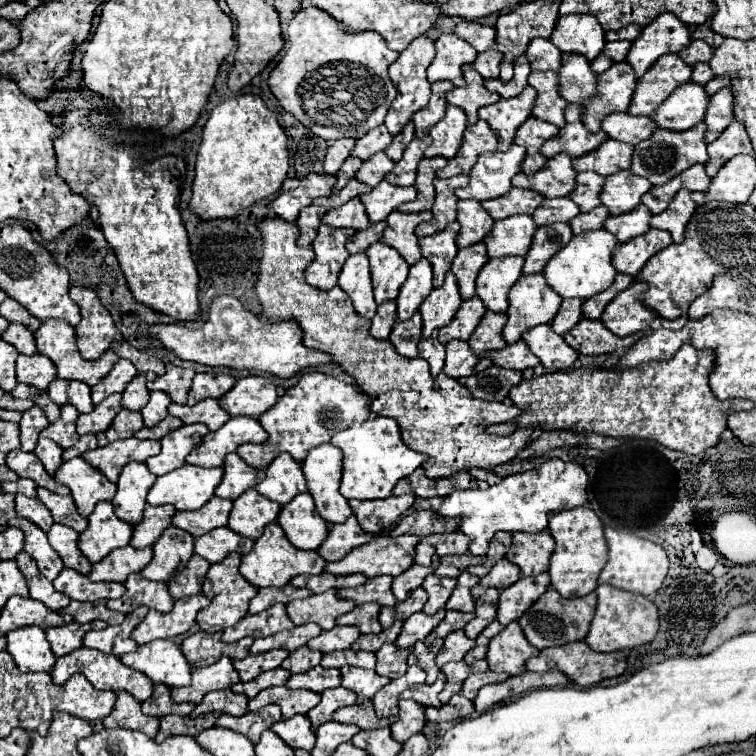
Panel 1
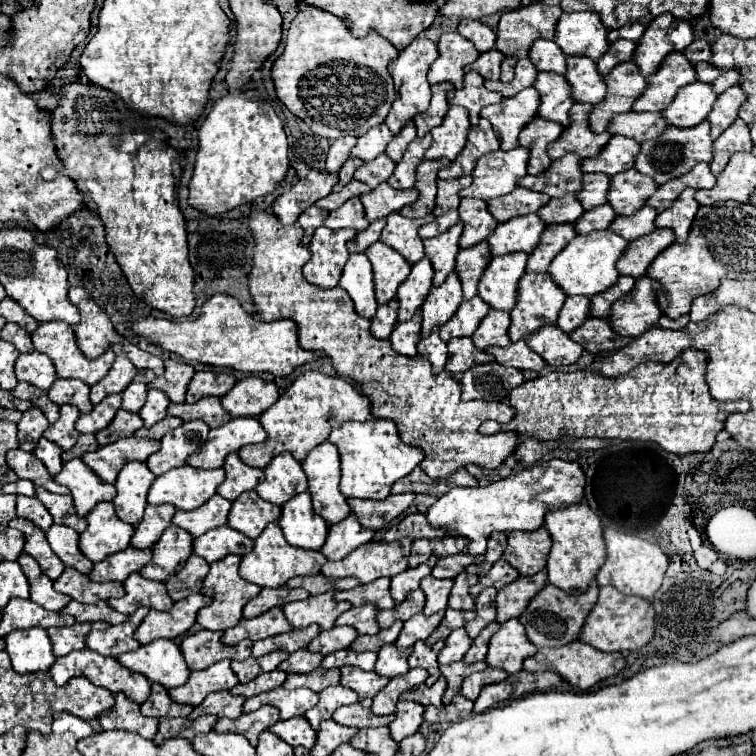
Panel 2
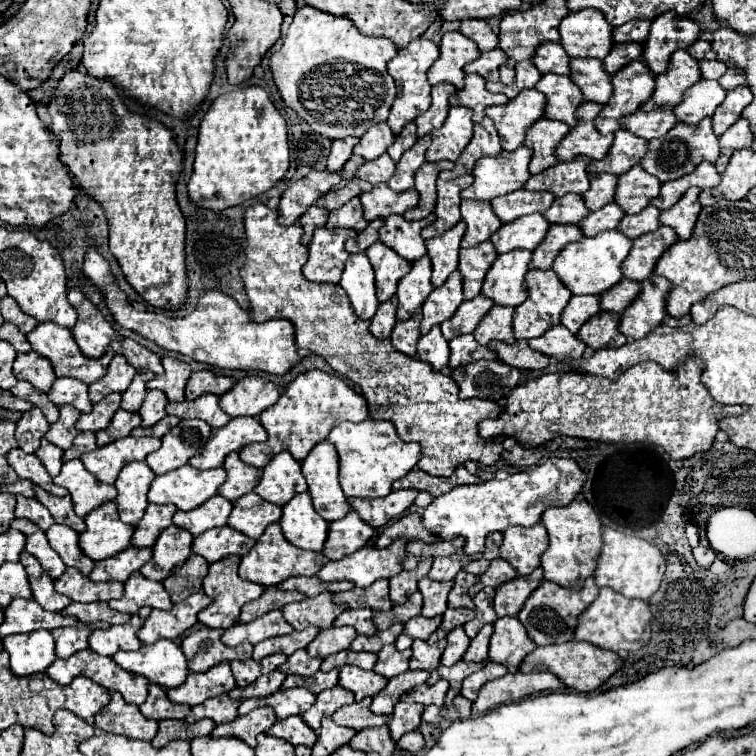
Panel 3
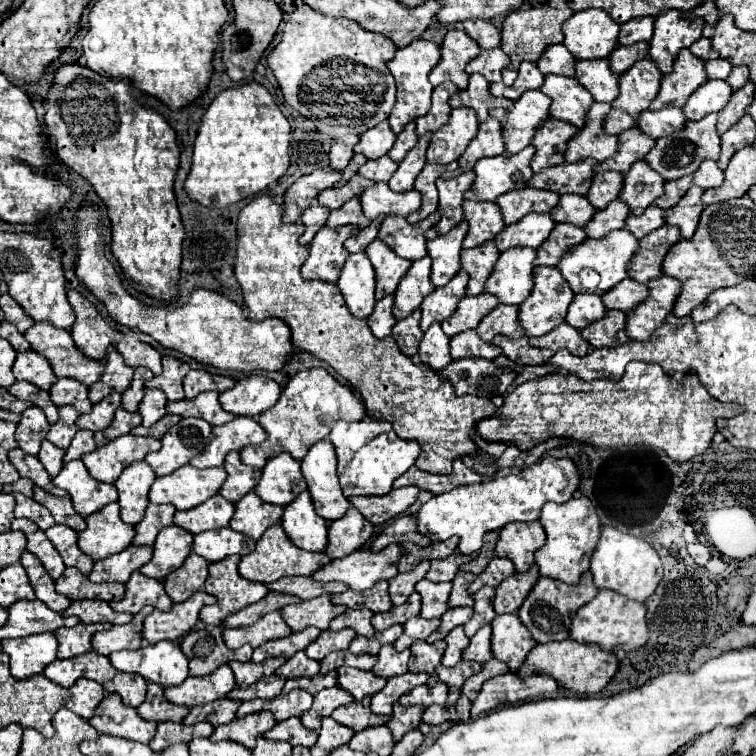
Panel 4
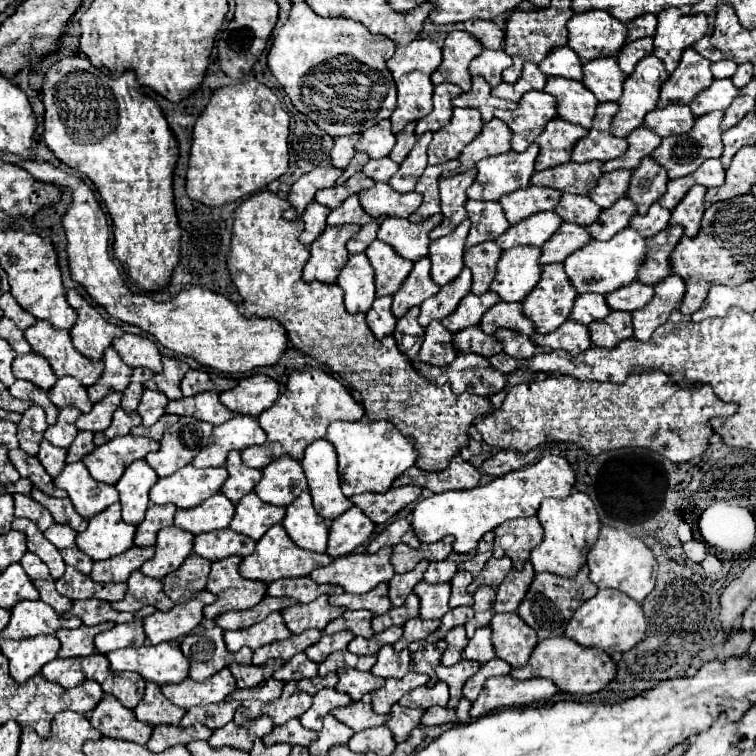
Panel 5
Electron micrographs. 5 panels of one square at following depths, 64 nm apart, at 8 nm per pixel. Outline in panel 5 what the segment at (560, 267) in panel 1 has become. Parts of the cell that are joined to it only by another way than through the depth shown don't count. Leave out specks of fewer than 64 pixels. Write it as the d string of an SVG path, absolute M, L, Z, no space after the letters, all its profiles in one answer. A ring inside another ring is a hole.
M628 226L624 228L624 232L618 232L614 238L606 242L590 240L586 246L576 250L572 256L564 260L564 272L578 294L582 292L608 294L636 280L644 256L646 256L646 240L634 228Z

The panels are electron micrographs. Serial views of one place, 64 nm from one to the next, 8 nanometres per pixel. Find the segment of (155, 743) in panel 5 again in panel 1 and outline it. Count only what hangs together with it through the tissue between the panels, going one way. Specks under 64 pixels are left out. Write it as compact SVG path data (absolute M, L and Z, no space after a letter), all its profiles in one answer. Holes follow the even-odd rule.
M168 714L160 720L160 732L156 736L156 742L162 742L166 740L168 736L174 736L174 734L186 734L186 736L198 736L198 726L196 726L196 720L188 718L188 716L176 716L176 714Z

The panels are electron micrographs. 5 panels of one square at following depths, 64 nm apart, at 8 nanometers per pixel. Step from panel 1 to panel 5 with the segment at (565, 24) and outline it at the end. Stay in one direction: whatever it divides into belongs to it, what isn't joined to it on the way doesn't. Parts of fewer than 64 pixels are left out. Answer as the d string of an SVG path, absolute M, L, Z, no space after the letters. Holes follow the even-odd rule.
M604 10L574 14L568 24L568 46L582 62L616 56L626 40L626 24Z

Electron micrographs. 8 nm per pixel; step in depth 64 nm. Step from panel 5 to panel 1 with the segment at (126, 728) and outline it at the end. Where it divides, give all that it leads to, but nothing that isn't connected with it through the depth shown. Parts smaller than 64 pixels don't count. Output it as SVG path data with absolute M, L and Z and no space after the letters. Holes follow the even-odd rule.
M118 692L118 700L116 700L112 714L106 716L102 722L106 728L120 726L120 728L128 728L128 730L140 730L140 732L148 734L150 738L154 738L160 728L160 718L142 714L140 702L136 698L132 698L128 692Z

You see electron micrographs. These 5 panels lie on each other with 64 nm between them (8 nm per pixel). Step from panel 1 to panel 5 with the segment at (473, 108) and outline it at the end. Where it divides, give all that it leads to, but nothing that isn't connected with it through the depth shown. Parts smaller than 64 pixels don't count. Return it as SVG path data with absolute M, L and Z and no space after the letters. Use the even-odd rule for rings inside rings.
M472 76L472 90L456 96L452 100L452 104L458 106L458 108L476 108L476 110L480 110L482 122L492 120L494 110L498 110L498 108L502 108L502 110L516 110L516 102L494 98L490 94L488 82L482 76Z

